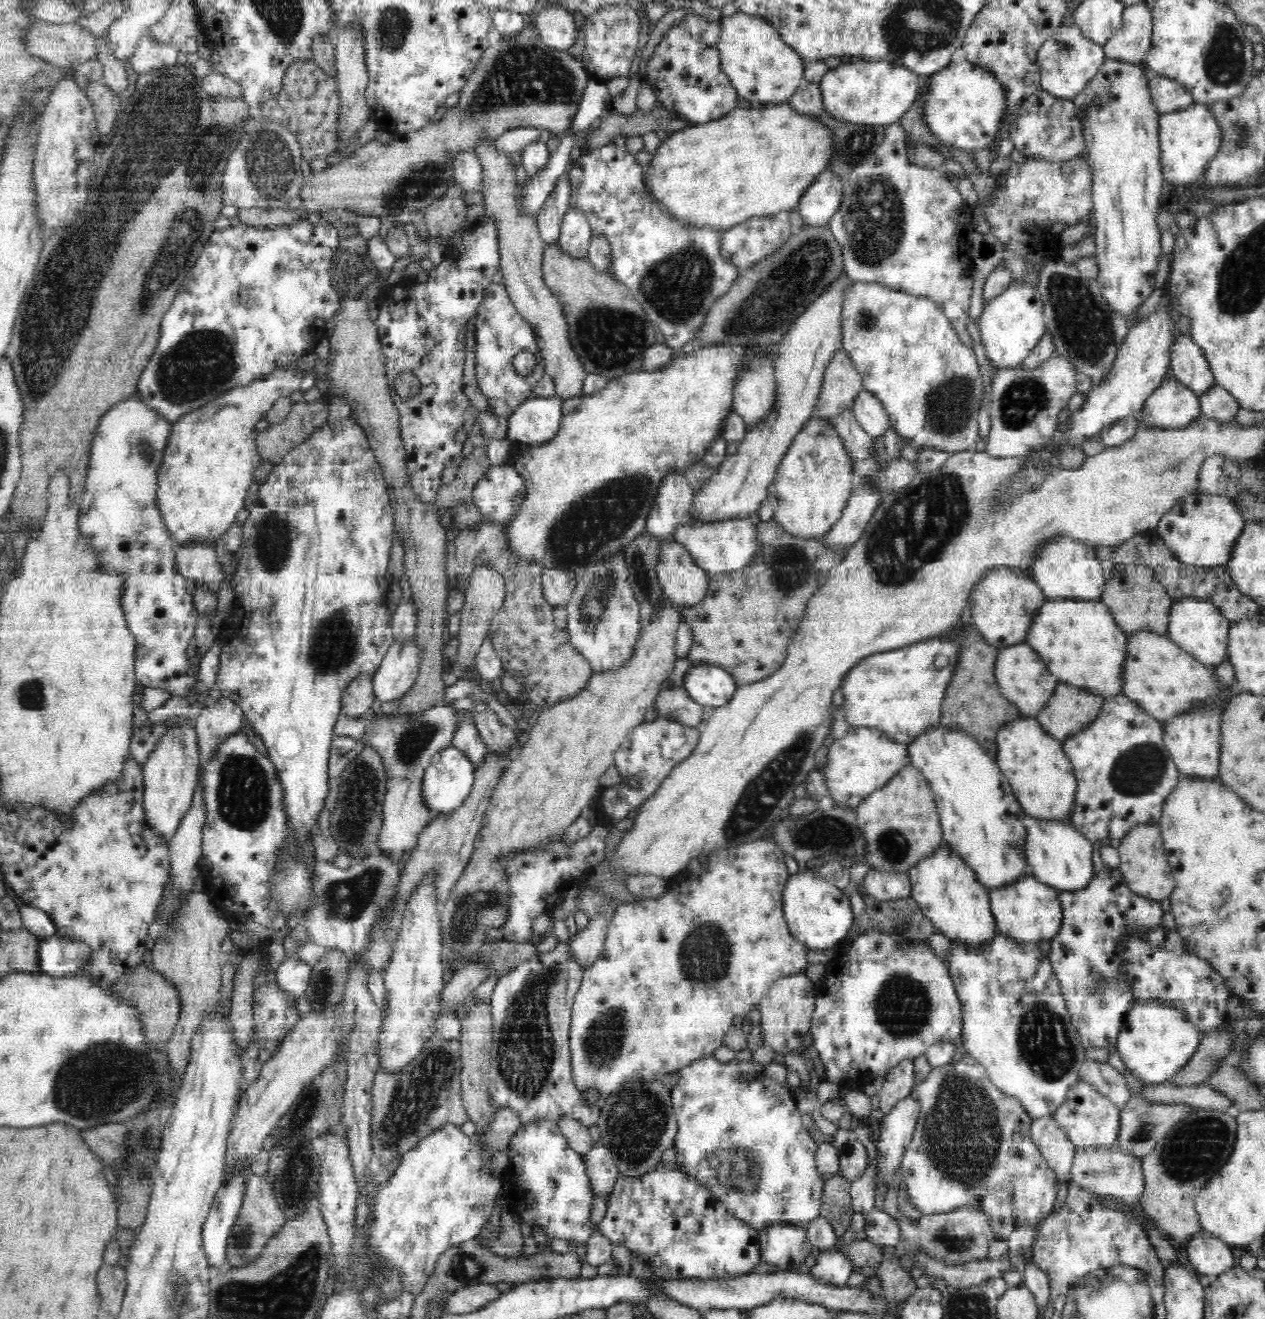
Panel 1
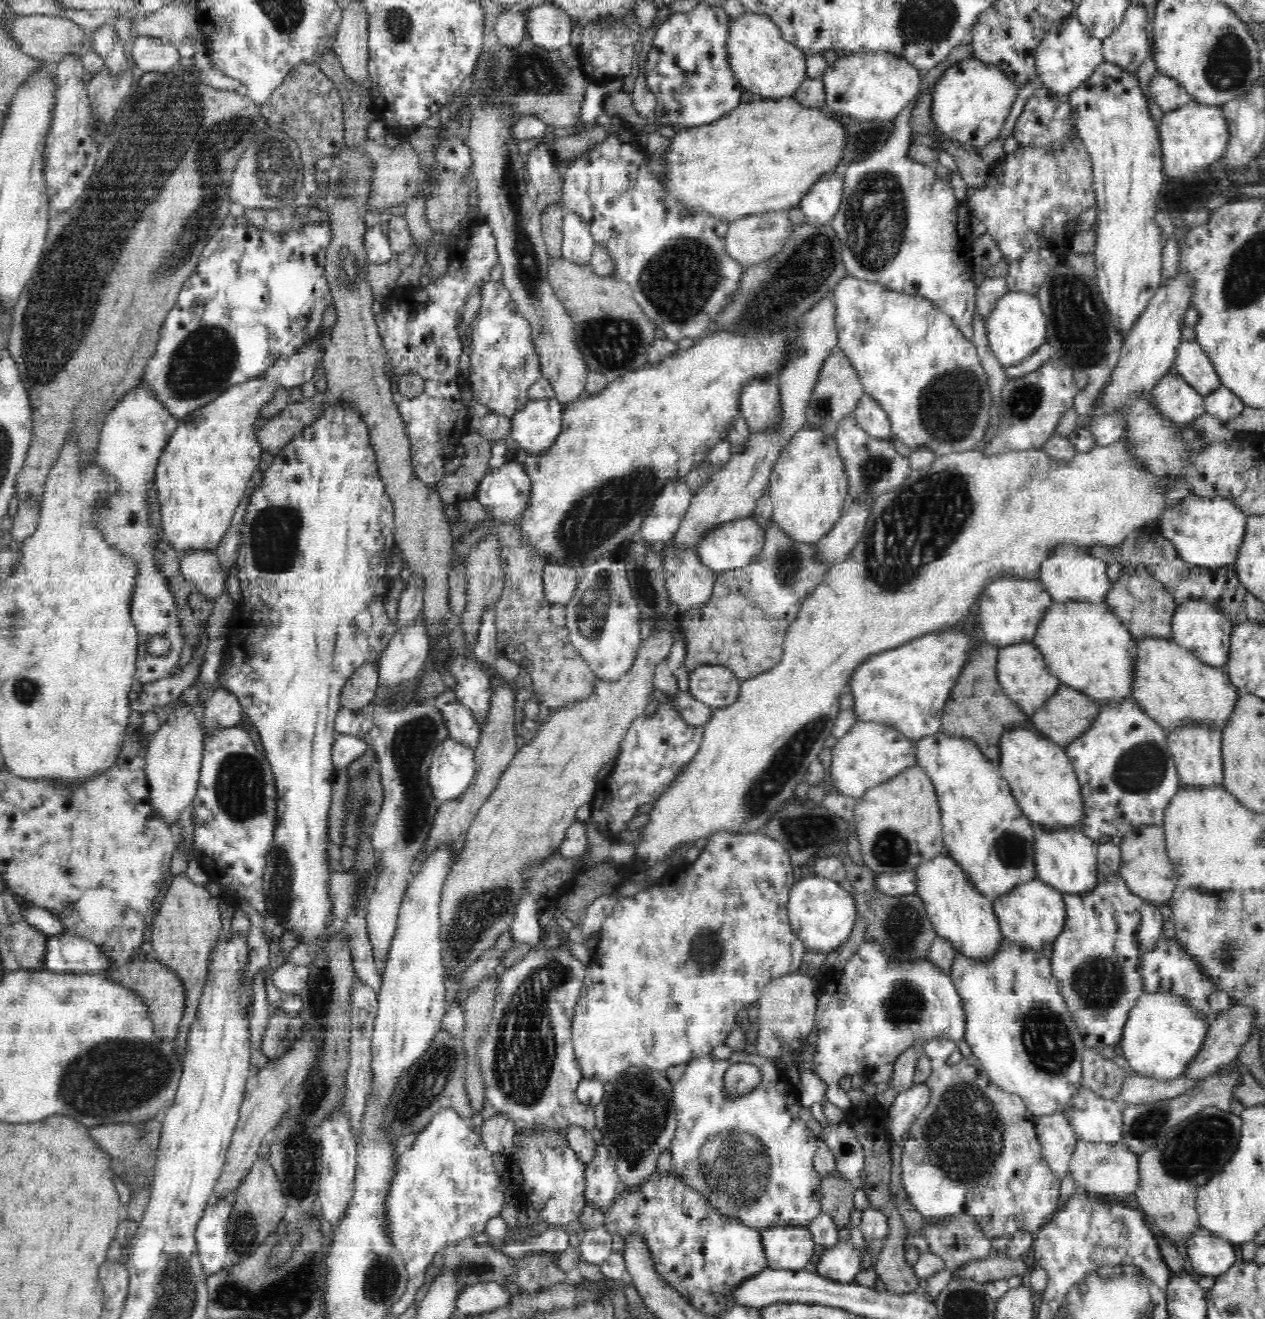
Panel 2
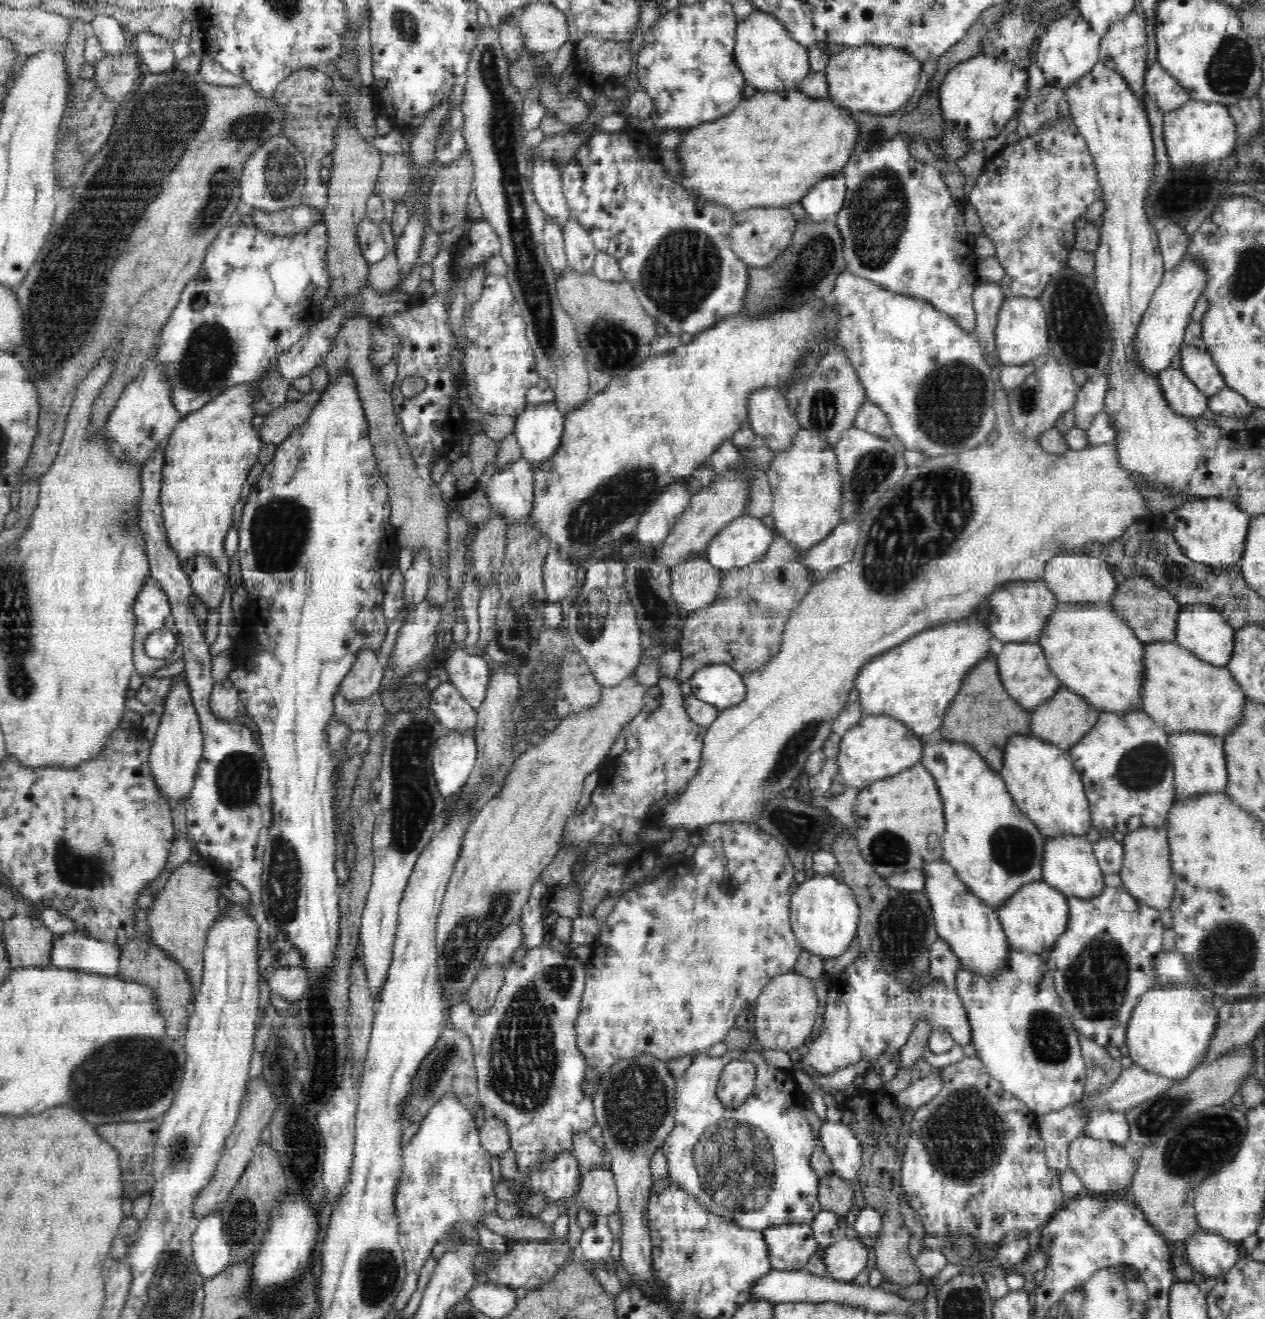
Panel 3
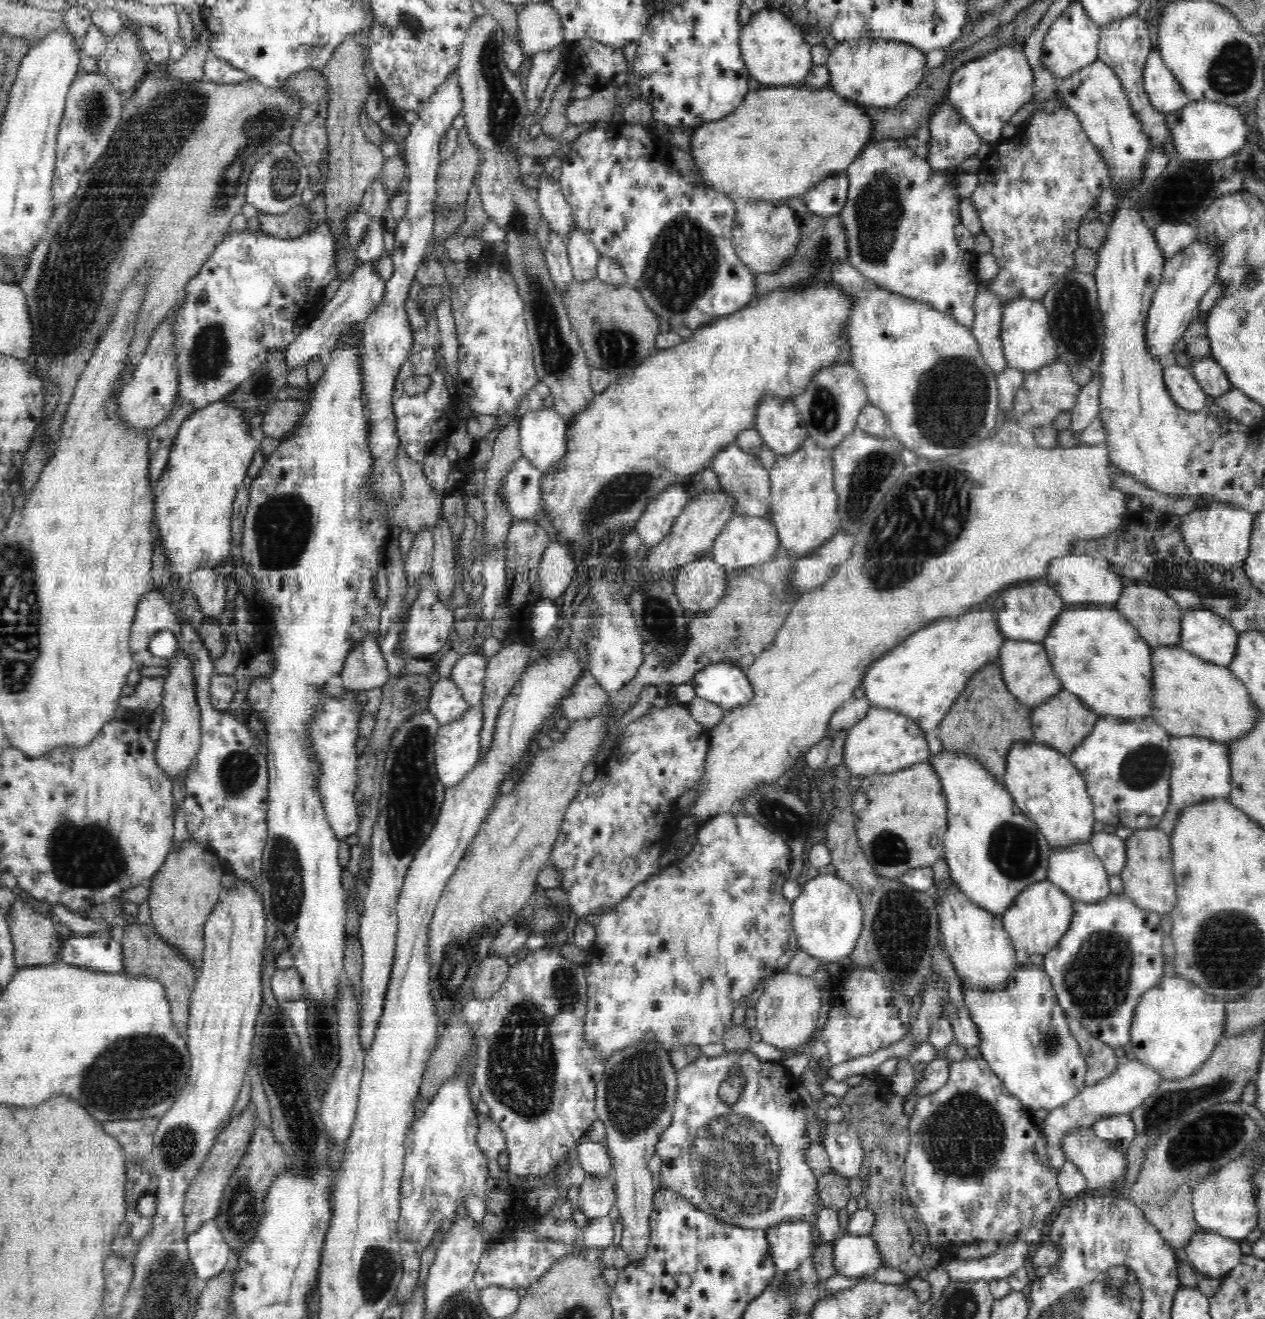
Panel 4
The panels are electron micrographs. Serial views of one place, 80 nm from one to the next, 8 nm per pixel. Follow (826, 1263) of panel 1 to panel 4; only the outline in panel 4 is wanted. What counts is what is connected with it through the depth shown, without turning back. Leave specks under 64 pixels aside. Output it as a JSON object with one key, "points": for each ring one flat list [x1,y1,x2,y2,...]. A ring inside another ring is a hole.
{"points":[[846,1232,833,1242,835,1274,855,1278,871,1274,882,1267,882,1259,871,1235,860,1236]]}

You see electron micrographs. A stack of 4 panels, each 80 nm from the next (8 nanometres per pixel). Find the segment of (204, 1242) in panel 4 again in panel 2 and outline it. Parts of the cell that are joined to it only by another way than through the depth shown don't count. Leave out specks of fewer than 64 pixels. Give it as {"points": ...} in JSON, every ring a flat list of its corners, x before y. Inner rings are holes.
{"points":[[234,1197,218,1199,208,1206,196,1226,196,1249,202,1268,209,1275,229,1265,227,1240,225,1239,227,1217,230,1216]]}

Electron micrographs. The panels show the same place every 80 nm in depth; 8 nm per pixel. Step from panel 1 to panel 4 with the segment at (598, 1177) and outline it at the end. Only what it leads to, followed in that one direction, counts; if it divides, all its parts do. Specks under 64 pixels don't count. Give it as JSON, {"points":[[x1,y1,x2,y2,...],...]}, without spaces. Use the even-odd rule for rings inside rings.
{"points":[[585,1174,579,1182,578,1208,582,1214,590,1219,608,1216,612,1206,617,1204,614,1179,611,1176,598,1179]]}

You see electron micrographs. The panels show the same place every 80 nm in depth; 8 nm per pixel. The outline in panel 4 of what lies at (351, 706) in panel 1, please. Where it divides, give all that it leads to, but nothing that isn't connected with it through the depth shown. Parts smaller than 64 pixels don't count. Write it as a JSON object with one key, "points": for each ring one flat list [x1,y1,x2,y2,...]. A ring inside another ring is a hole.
{"points":[[370,635,360,639,347,653,342,668,342,690,356,689,358,694,386,684,391,674,380,653,379,640]]}

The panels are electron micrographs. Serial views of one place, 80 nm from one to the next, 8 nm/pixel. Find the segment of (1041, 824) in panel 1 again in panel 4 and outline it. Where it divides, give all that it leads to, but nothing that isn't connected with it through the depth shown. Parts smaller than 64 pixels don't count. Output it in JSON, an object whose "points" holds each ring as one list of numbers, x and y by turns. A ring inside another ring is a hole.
{"points":[[1089,842,1074,844,1070,848,1052,848,1049,856,1047,880,1058,885,1068,896,1082,903,1100,903,1110,896,1109,873,1096,856]]}

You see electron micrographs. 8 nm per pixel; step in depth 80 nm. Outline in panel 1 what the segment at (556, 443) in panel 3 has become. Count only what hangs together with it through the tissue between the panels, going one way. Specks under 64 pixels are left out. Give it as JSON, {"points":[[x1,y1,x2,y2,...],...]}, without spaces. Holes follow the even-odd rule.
{"points":[[558,396,525,400,508,417,507,439,527,447,550,442,561,428,563,401]]}

